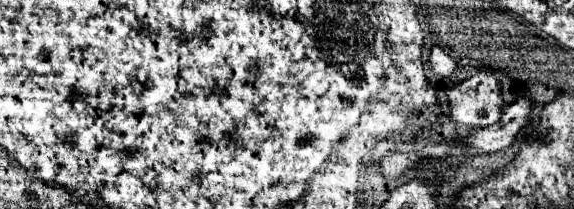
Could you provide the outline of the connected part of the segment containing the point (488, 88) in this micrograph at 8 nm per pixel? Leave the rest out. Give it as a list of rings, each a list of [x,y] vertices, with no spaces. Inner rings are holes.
[[[478,71],[460,85],[446,91],[448,113],[452,123],[466,127],[488,127],[498,121],[502,109],[500,83],[492,71]]]

